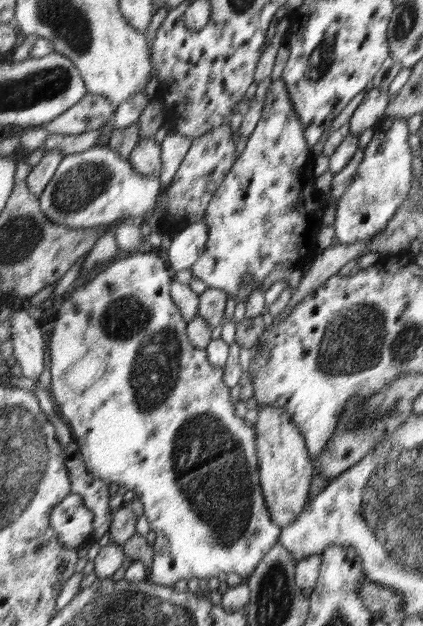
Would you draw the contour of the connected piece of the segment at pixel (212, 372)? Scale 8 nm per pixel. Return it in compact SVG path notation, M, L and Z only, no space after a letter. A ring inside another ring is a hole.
M158 251L131 253L125 258L115 258L108 266L100 269L77 287L63 301L58 310L57 318L50 331L50 375L54 405L58 414L68 423L73 442L78 444L88 473L100 479L114 479L114 473L120 473L120 483L133 491L143 503L144 517L150 529L156 533L153 550L153 562L148 580L154 584L175 587L180 579L192 577L211 578L221 573L237 573L247 579L260 563L260 560L277 543L281 527L271 518L265 504L262 488L259 486L259 461L256 455L255 425L236 416L234 404L230 398L230 388L223 381L224 367L210 365L205 349L190 344L187 337L187 322L183 320L180 310L174 304L169 292L172 277L168 274L166 263L159 257ZM100 409L100 425L94 433L90 427L90 419L94 411Z

